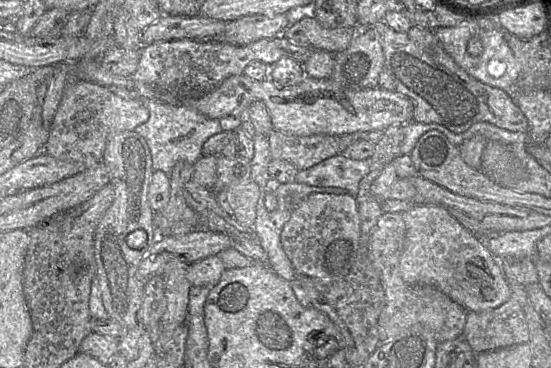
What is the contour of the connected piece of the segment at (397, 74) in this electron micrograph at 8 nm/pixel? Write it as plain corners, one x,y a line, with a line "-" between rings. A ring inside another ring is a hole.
381,20
374,24
383,48
383,68
379,76
379,86
405,96
413,105
413,121
438,124
453,133
462,133
471,125
487,122
508,131
528,130
528,122
515,104
513,89
502,90
484,84
466,73
442,48
433,30
413,26
405,32
390,29

